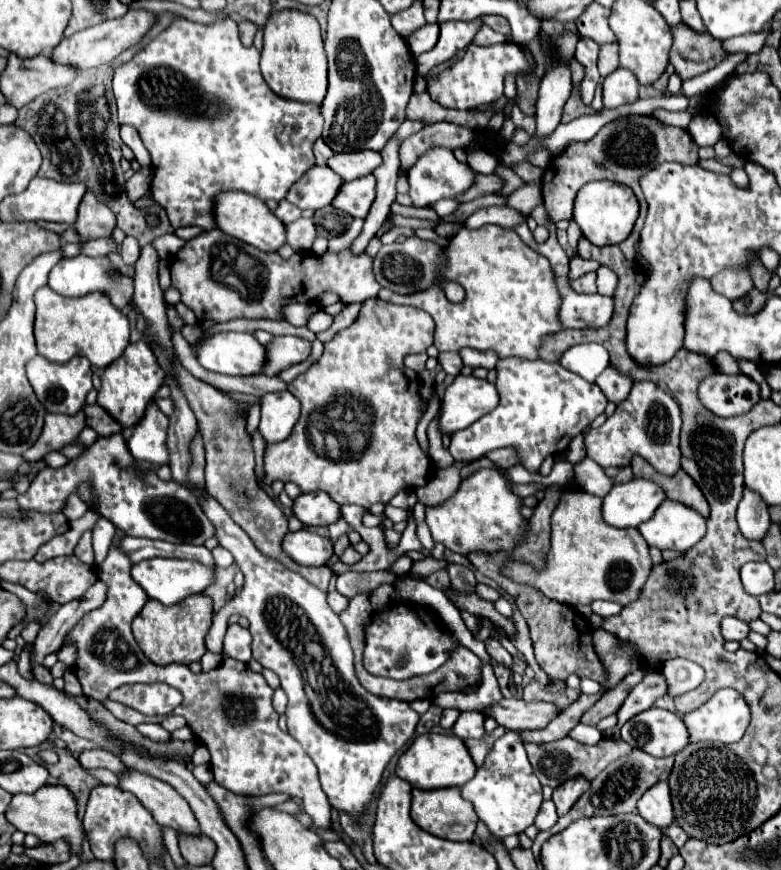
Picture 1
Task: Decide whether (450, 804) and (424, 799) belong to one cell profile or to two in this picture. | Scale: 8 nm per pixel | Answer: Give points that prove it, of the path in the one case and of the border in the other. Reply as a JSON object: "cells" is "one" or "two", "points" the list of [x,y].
{"cells":"one","points":[[446,799]]}

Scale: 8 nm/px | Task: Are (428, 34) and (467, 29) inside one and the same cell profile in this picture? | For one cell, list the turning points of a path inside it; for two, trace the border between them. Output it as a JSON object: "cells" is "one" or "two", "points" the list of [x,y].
{"cells":"two","points":[[415,59],[418,56],[420,56],[420,54],[426,53],[428,52],[428,50],[432,50],[432,48],[434,48],[439,38],[439,25]]}

